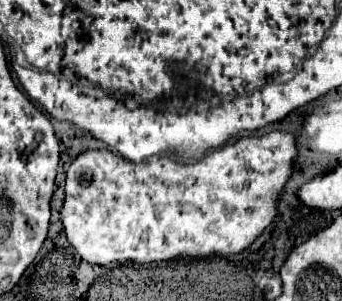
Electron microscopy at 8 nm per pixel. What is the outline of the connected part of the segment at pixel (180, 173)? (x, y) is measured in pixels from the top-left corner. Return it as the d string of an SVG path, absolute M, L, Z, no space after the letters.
M285 130L227 142L225 146L209 152L203 160L185 164L173 158L153 158L149 164L135 164L109 150L85 150L67 170L65 202L61 210L63 232L81 260L95 266L109 266L113 262L123 264L129 260L137 264L151 264L181 256L227 258L242 253L275 222L277 202L297 162L295 154L295 134Z

